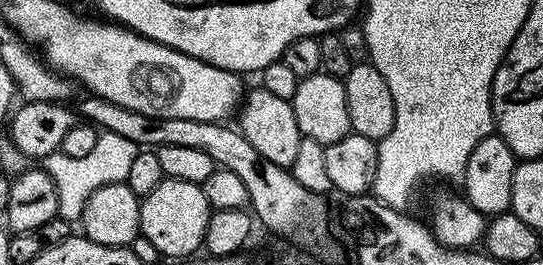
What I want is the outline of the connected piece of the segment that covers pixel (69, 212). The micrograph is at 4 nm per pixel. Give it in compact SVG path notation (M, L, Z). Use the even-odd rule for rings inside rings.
M101 130L97 144L86 157L68 157L61 153L49 155L43 160L43 170L48 172L58 189L59 218L76 221L81 218L86 209L86 201L102 189L102 185L127 183L130 168L134 162L138 146L134 141L119 136L118 133Z

